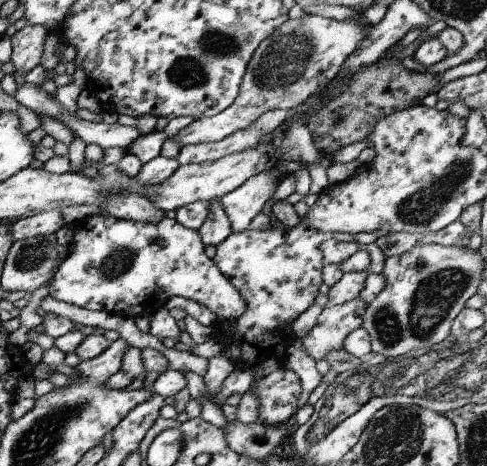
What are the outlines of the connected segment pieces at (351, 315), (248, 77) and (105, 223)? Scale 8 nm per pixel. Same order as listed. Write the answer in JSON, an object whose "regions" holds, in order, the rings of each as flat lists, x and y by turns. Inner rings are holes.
{"regions":[[[359,297,340,305,323,307,309,334,299,339,305,352,316,361,323,359,331,349,340,350,345,335,362,323,360,316,365,307]],[[313,15,295,20,288,19,277,30,273,30,269,37,261,40,261,44,253,52,247,70,240,80,239,94,231,102,231,105,214,116,197,118,197,120,187,124,185,128,181,128,175,136,171,136,170,140,179,142,181,147,187,144,219,142,237,130,245,130,247,126,251,126,251,122,255,122,265,112,274,109,283,109,287,112,292,107,302,104,312,93,317,93,327,87,329,82,338,74,345,58,348,58,349,54,355,51,359,40,365,37,363,25,365,25,363,19,361,19,361,24,357,20,337,22,337,20]],[[93,214,69,225,73,238,66,257,61,260,48,286,48,295,54,300,89,311,108,314,124,311,123,316,135,318,149,315,164,306,168,298,183,297,210,310,219,321,236,319,245,303,231,283,217,270,213,260,203,253,203,244,197,230,187,229,171,218,162,217,155,224,131,222,114,217]]]}

